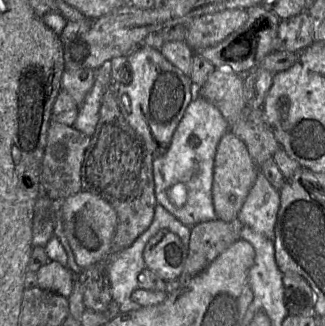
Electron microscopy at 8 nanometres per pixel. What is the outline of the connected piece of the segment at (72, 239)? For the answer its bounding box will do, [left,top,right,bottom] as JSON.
[60,189,117,268]

